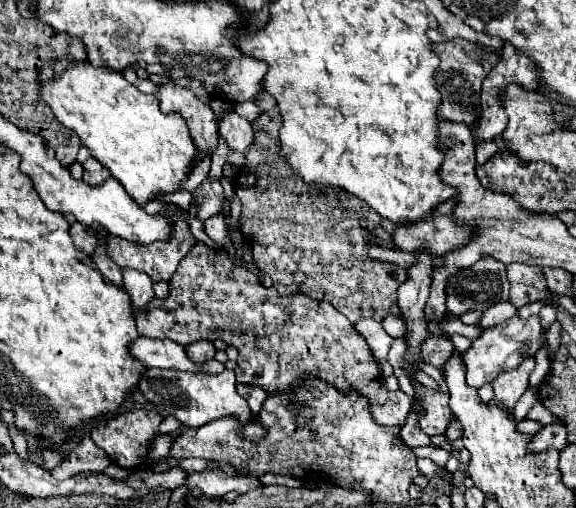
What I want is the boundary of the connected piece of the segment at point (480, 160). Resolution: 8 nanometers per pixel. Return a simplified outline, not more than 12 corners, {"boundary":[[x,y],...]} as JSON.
{"boundary":[[494,142],[476,148],[476,166],[483,165],[496,152]]}

